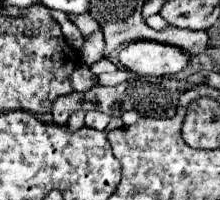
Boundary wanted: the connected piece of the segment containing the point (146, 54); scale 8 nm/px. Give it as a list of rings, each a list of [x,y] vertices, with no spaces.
[[[135,40],[117,54],[117,64],[141,76],[175,76],[189,64],[189,56],[175,46]]]

